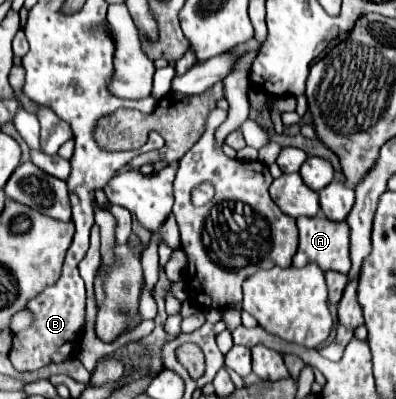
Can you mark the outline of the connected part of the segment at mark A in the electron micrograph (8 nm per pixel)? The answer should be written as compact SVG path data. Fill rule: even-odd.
M298 218L296 220L298 230L300 230L300 242L298 242L298 252L294 254L292 266L306 266L308 262L316 262L324 272L328 270L336 270L342 274L348 274L350 270L350 230L346 222L332 222L328 218Z

